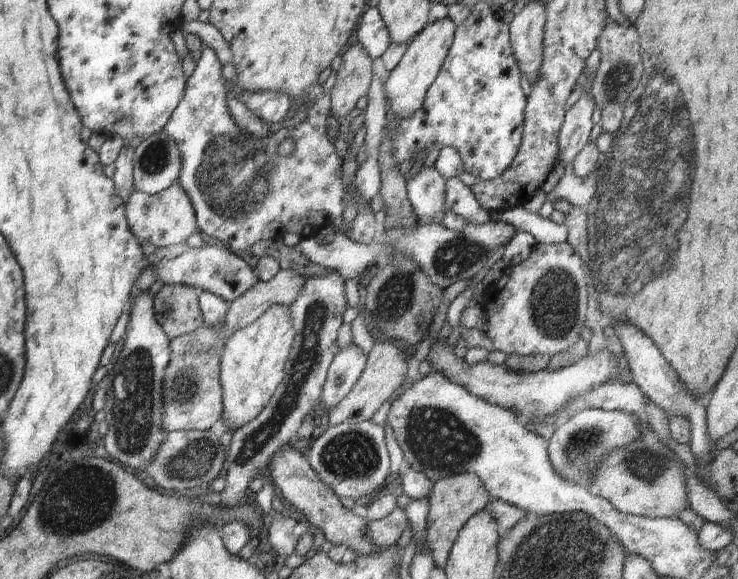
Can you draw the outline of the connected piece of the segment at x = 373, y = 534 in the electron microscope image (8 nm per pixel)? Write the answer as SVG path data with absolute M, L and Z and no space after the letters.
M396 507L396 510L382 520L369 520L367 533L370 540L380 549L396 546L404 528L407 526L407 514L405 509Z

